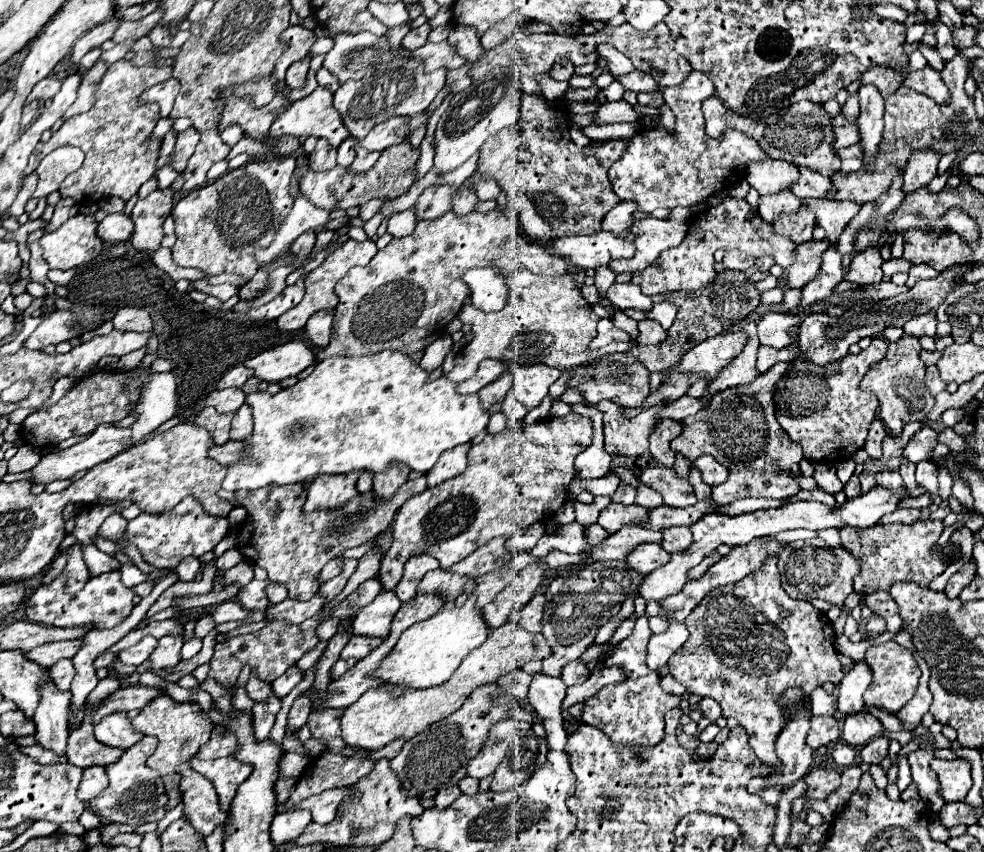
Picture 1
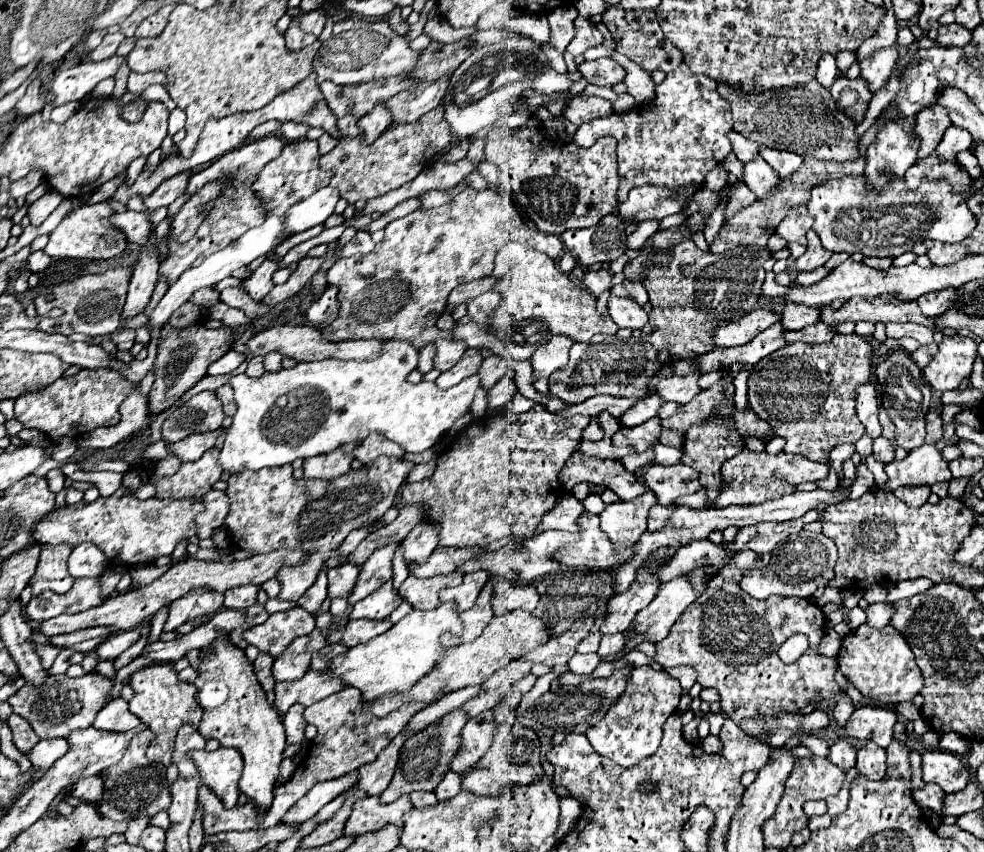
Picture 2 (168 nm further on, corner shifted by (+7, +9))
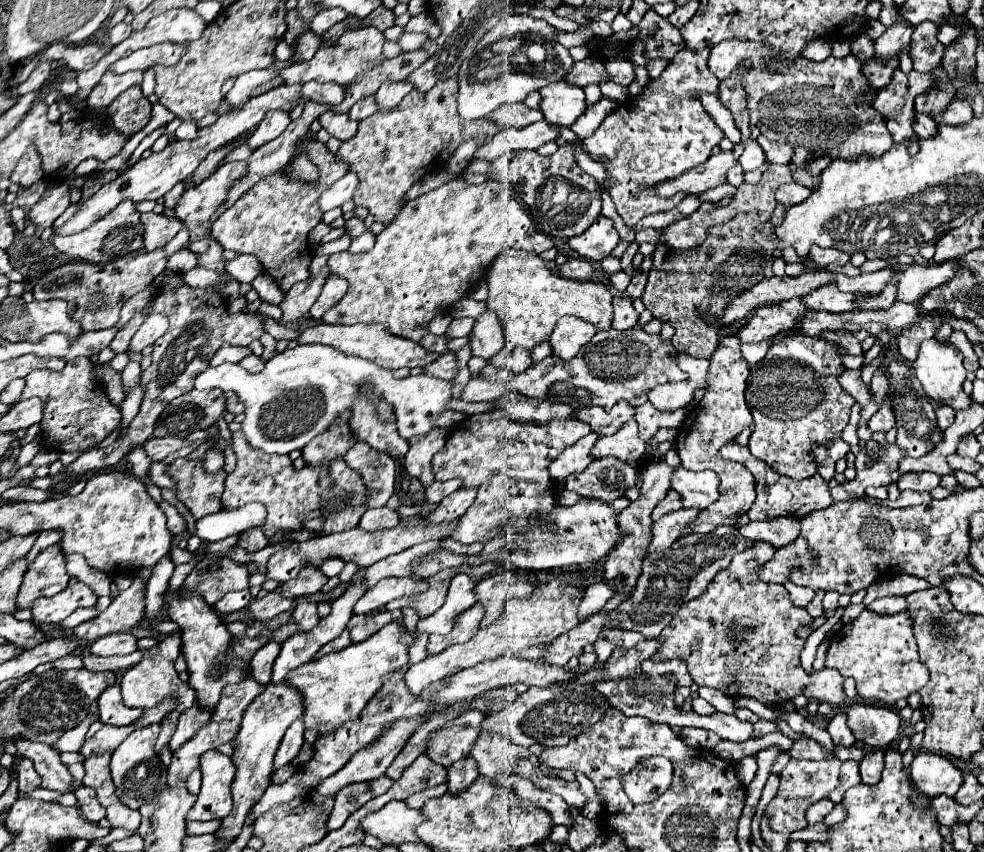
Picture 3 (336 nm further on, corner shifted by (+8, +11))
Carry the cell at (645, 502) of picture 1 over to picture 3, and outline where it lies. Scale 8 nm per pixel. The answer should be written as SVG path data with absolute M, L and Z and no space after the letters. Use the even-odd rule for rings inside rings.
M614 458L592 460L590 466L564 480L566 490L576 492L586 498L596 498L600 502L612 502L638 482L638 470L626 462L616 462ZM610 474L616 474L614 478Z

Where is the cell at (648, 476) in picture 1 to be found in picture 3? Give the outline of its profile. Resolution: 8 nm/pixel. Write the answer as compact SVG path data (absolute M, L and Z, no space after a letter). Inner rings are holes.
M684 466L674 468L670 488L682 498L682 508L706 508L718 498L718 476L712 470L692 472Z

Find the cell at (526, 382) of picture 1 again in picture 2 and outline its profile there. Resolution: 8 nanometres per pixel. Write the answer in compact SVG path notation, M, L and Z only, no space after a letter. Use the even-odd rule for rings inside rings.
M553 336L547 344L539 346L529 360L533 366L533 378L549 378L555 370L567 366L569 362L569 348L575 344L569 336Z

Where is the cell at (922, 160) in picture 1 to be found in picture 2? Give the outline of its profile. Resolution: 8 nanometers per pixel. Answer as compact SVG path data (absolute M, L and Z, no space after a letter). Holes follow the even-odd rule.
M933 106L933 108L927 108L923 110L921 114L917 114L917 124L915 124L915 130L917 130L917 136L921 138L921 150L919 150L919 158L925 158L929 156L937 144L941 142L943 138L943 132L951 126L951 120L949 120L949 114L947 114L947 108L943 106Z

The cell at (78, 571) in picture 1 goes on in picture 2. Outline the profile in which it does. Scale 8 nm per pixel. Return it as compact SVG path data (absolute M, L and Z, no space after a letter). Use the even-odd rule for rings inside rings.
M41 546L41 558L37 570L31 578L31 592L33 596L51 590L55 594L65 594L73 586L73 578L67 572L67 558L71 554L71 546Z

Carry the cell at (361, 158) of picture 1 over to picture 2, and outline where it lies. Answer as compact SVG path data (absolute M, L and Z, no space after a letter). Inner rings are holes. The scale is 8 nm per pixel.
M385 102L379 106L375 106L369 114L365 114L359 122L361 122L361 132L365 134L365 140L367 142L373 142L383 130L389 128L389 122L391 122L391 114L389 114L389 108L385 106Z

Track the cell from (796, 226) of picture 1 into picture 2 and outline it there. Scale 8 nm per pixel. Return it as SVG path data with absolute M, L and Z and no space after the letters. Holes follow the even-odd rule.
M877 122L873 126L873 130L867 130L861 138L861 158L853 160L853 162L833 162L833 160L817 160L817 158L805 158L803 164L799 166L797 172L793 172L793 176L789 178L779 178L777 186L767 192L765 196L757 198L751 206L747 208L741 208L739 214L735 212L733 218L725 220L725 224L721 226L717 238L713 240L713 244L709 244L709 252L713 254L721 254L721 252L727 252L727 250L733 250L735 246L741 246L741 244L755 244L759 248L765 248L767 246L767 240L769 236L775 232L777 224L787 216L787 212L791 208L803 208L809 198L811 198L811 188L817 186L817 182L823 182L823 180L833 180L833 178L843 178L843 176L859 176L863 174L865 170L865 150L869 146L869 142L873 142L877 130L883 126L883 122Z

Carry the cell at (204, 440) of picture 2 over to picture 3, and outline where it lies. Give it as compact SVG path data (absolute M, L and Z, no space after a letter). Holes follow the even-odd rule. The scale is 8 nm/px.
M174 436L150 438L144 442L144 450L152 460L164 460L168 454L172 454L184 446L190 446L190 444L192 442L188 442L186 438L174 438Z

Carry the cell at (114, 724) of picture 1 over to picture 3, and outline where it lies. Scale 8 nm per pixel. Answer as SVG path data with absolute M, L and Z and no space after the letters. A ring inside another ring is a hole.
M118 682L100 694L98 706L100 706L100 720L110 726L128 726L142 716L140 708L124 706Z

